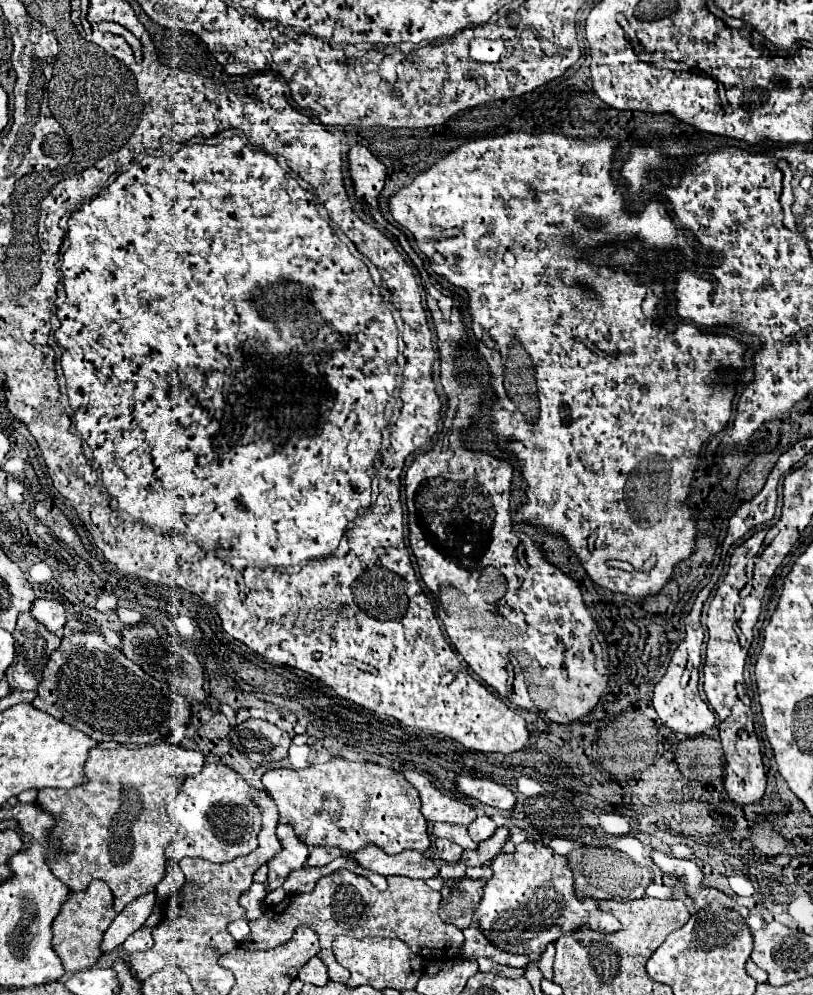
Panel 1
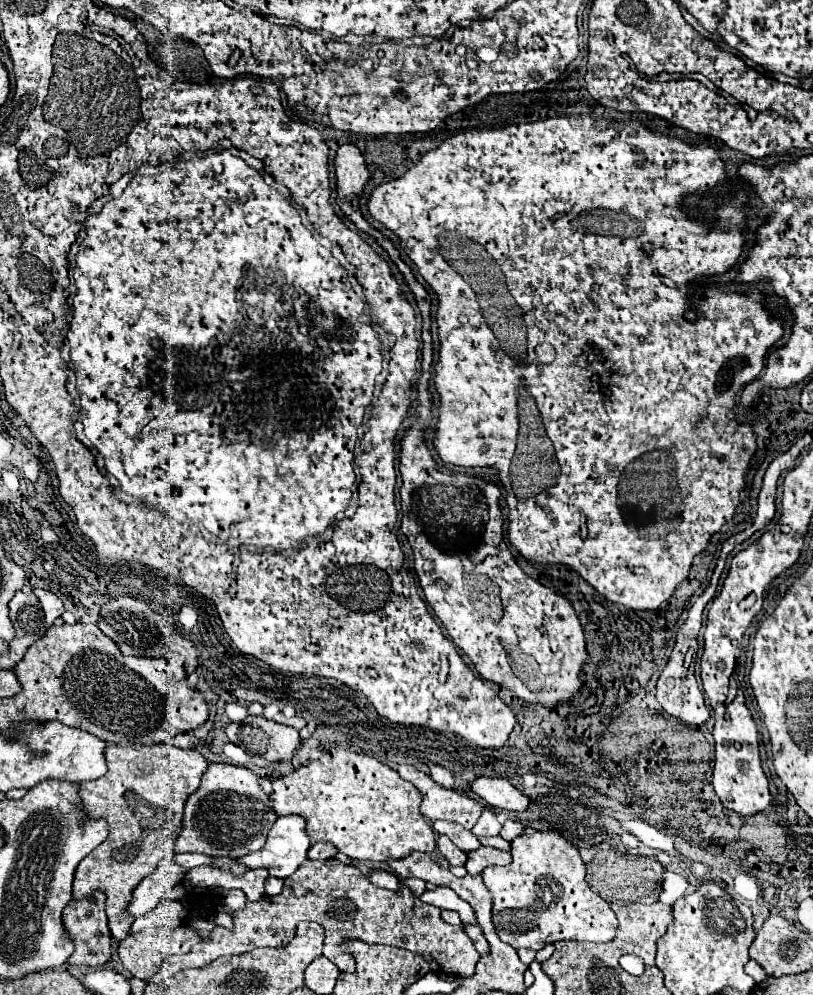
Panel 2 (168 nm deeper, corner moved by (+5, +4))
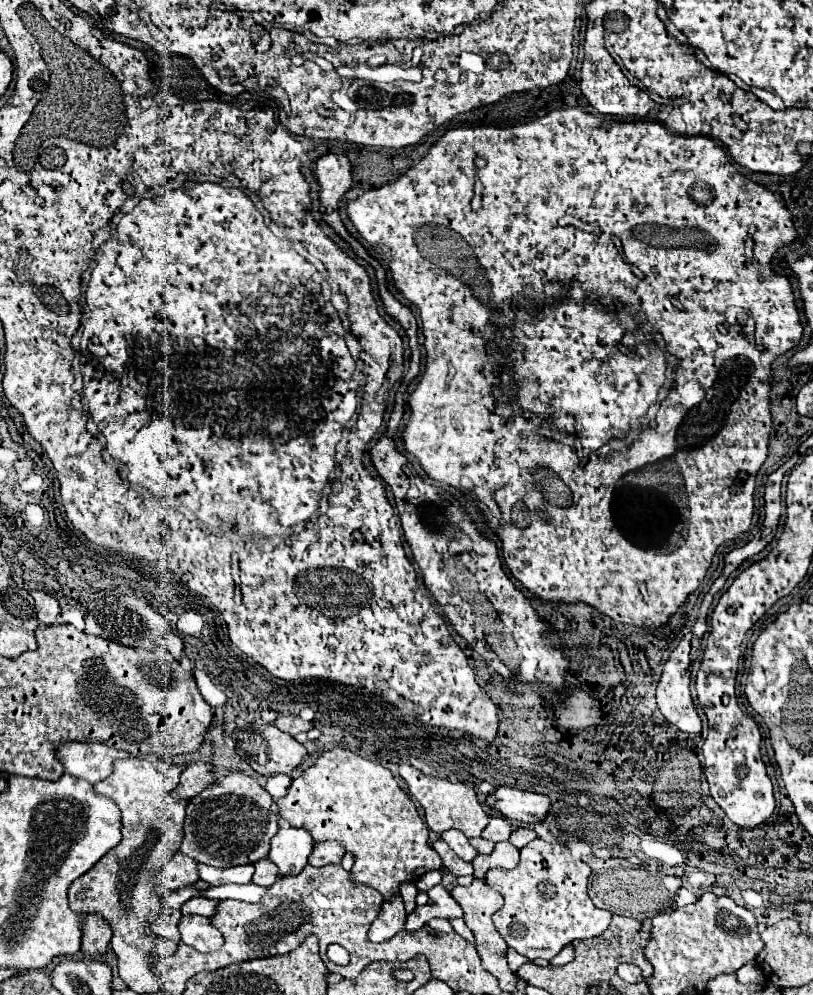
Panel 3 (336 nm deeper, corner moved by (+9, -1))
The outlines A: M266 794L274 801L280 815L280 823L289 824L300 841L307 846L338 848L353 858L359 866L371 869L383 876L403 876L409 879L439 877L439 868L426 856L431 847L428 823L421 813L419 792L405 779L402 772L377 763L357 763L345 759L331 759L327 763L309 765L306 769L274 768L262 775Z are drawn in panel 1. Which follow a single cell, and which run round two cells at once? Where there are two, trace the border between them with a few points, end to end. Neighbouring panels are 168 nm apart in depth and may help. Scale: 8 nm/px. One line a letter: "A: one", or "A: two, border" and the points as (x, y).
A: two, border (425, 854), (408, 849), (391, 855), (371, 844), (349, 855)

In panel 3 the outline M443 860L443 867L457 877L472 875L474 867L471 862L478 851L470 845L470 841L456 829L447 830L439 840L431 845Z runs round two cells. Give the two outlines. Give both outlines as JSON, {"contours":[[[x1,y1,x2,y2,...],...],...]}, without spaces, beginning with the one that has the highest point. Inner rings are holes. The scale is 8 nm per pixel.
{"contours":[[[456,829,447,830,440,836,441,840,444,840,450,849,456,852,456,855,465,860,466,862,472,862,475,856,478,855,478,851,470,845,470,841,463,834]],[[435,840,431,845,432,849,436,851,440,858,443,860,443,867,457,877,472,875,474,867,471,862,466,862,456,855,454,850,450,849,450,846,444,842,444,840]]]}

